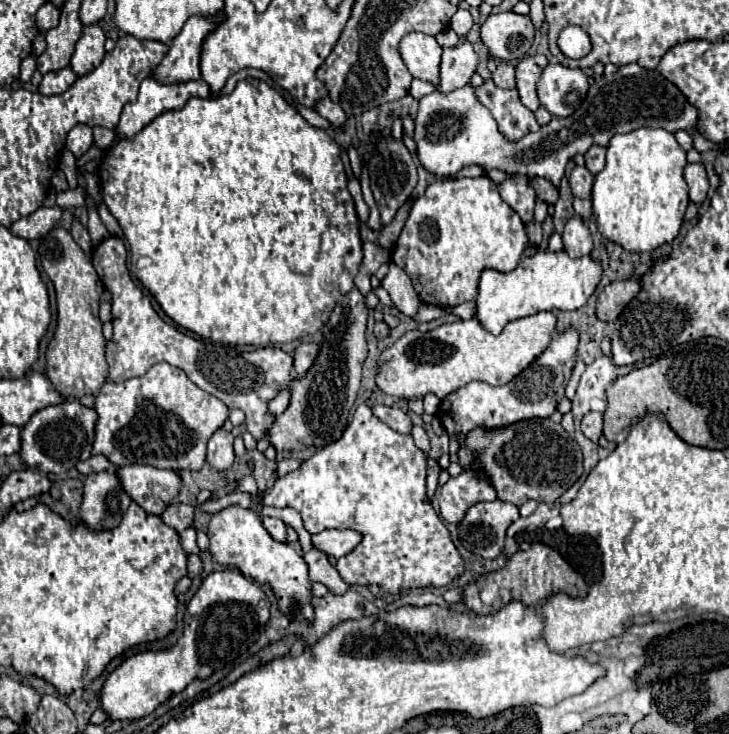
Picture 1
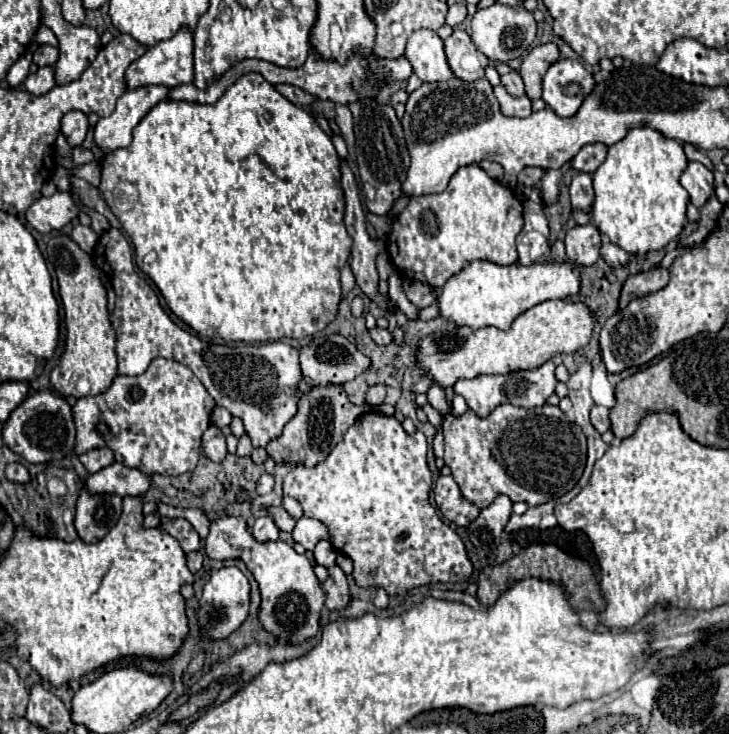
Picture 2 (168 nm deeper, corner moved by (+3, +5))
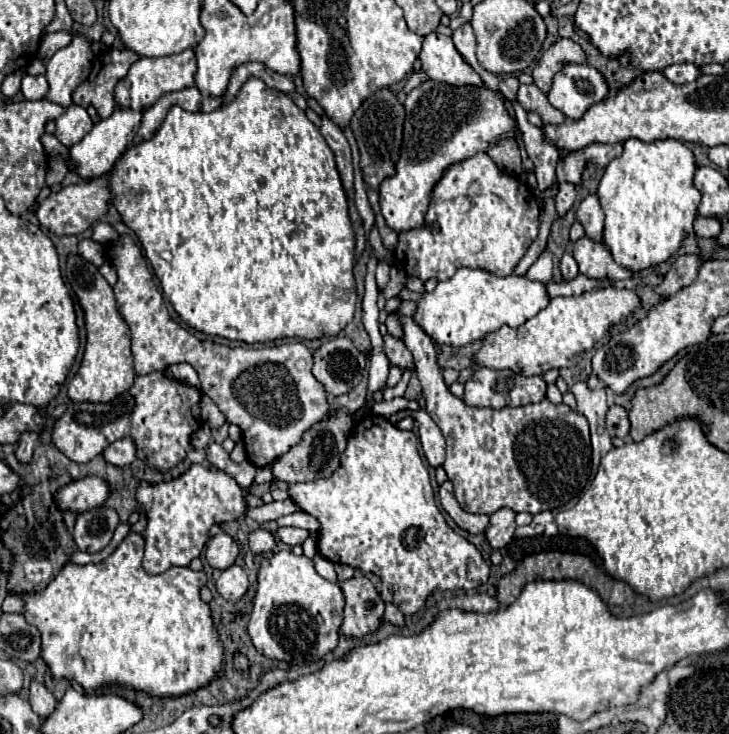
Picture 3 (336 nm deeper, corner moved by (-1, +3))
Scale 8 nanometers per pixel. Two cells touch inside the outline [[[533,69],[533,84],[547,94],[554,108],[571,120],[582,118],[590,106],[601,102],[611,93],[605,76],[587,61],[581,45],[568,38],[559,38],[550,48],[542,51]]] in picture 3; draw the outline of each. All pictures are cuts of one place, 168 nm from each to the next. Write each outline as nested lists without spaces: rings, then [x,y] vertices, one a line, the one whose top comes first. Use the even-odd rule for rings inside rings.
[[[559,38],[550,48],[542,51],[535,63],[531,76],[533,84],[544,94],[548,94],[553,83],[553,78],[566,64],[587,63],[585,52],[571,39]]]
[[[590,62],[566,64],[553,78],[547,98],[565,118],[579,120],[586,110],[611,93],[605,76]]]

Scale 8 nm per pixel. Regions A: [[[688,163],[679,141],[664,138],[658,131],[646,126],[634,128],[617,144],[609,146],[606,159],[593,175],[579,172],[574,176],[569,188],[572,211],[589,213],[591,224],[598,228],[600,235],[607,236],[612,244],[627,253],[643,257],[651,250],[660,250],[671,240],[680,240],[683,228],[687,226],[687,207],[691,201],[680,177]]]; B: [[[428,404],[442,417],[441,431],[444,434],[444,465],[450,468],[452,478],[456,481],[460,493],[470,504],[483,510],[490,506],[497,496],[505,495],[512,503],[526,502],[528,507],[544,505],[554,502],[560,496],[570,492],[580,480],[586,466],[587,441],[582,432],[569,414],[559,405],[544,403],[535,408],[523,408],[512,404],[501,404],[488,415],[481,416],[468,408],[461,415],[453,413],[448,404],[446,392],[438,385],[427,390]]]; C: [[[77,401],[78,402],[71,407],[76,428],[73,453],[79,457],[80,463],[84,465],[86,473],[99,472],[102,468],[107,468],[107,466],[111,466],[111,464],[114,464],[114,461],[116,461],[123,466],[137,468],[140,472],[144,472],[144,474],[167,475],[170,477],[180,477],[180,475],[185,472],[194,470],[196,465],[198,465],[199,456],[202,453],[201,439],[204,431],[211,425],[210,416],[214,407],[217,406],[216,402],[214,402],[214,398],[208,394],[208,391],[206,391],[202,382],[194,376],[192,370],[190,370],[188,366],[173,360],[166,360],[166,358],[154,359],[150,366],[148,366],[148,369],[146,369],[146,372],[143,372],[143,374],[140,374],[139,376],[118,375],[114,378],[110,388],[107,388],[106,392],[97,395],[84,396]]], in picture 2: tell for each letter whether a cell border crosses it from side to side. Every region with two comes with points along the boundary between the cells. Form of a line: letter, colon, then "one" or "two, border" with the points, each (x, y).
A: two, border (593, 175), (594, 199), (590, 213)
B: one
C: two, border (78, 456), (90, 449), (106, 446), (113, 452), (115, 460)

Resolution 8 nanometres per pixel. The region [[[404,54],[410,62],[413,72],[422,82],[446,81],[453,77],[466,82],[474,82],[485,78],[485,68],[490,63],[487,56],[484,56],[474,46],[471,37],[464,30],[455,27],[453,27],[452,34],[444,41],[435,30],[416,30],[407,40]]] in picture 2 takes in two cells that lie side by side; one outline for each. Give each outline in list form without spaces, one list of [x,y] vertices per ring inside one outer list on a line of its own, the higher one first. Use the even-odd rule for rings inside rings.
[[[453,27],[452,34],[443,44],[448,65],[455,78],[466,82],[485,78],[485,68],[489,66],[490,61],[478,51],[464,30]]]
[[[420,29],[412,33],[404,54],[422,82],[446,81],[454,77],[446,59],[443,40],[435,30]]]

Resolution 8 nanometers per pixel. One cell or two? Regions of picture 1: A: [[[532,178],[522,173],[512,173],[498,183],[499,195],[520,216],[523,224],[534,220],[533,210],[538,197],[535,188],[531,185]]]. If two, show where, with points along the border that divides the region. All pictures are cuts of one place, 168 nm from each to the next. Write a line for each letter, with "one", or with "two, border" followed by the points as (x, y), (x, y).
A: one

